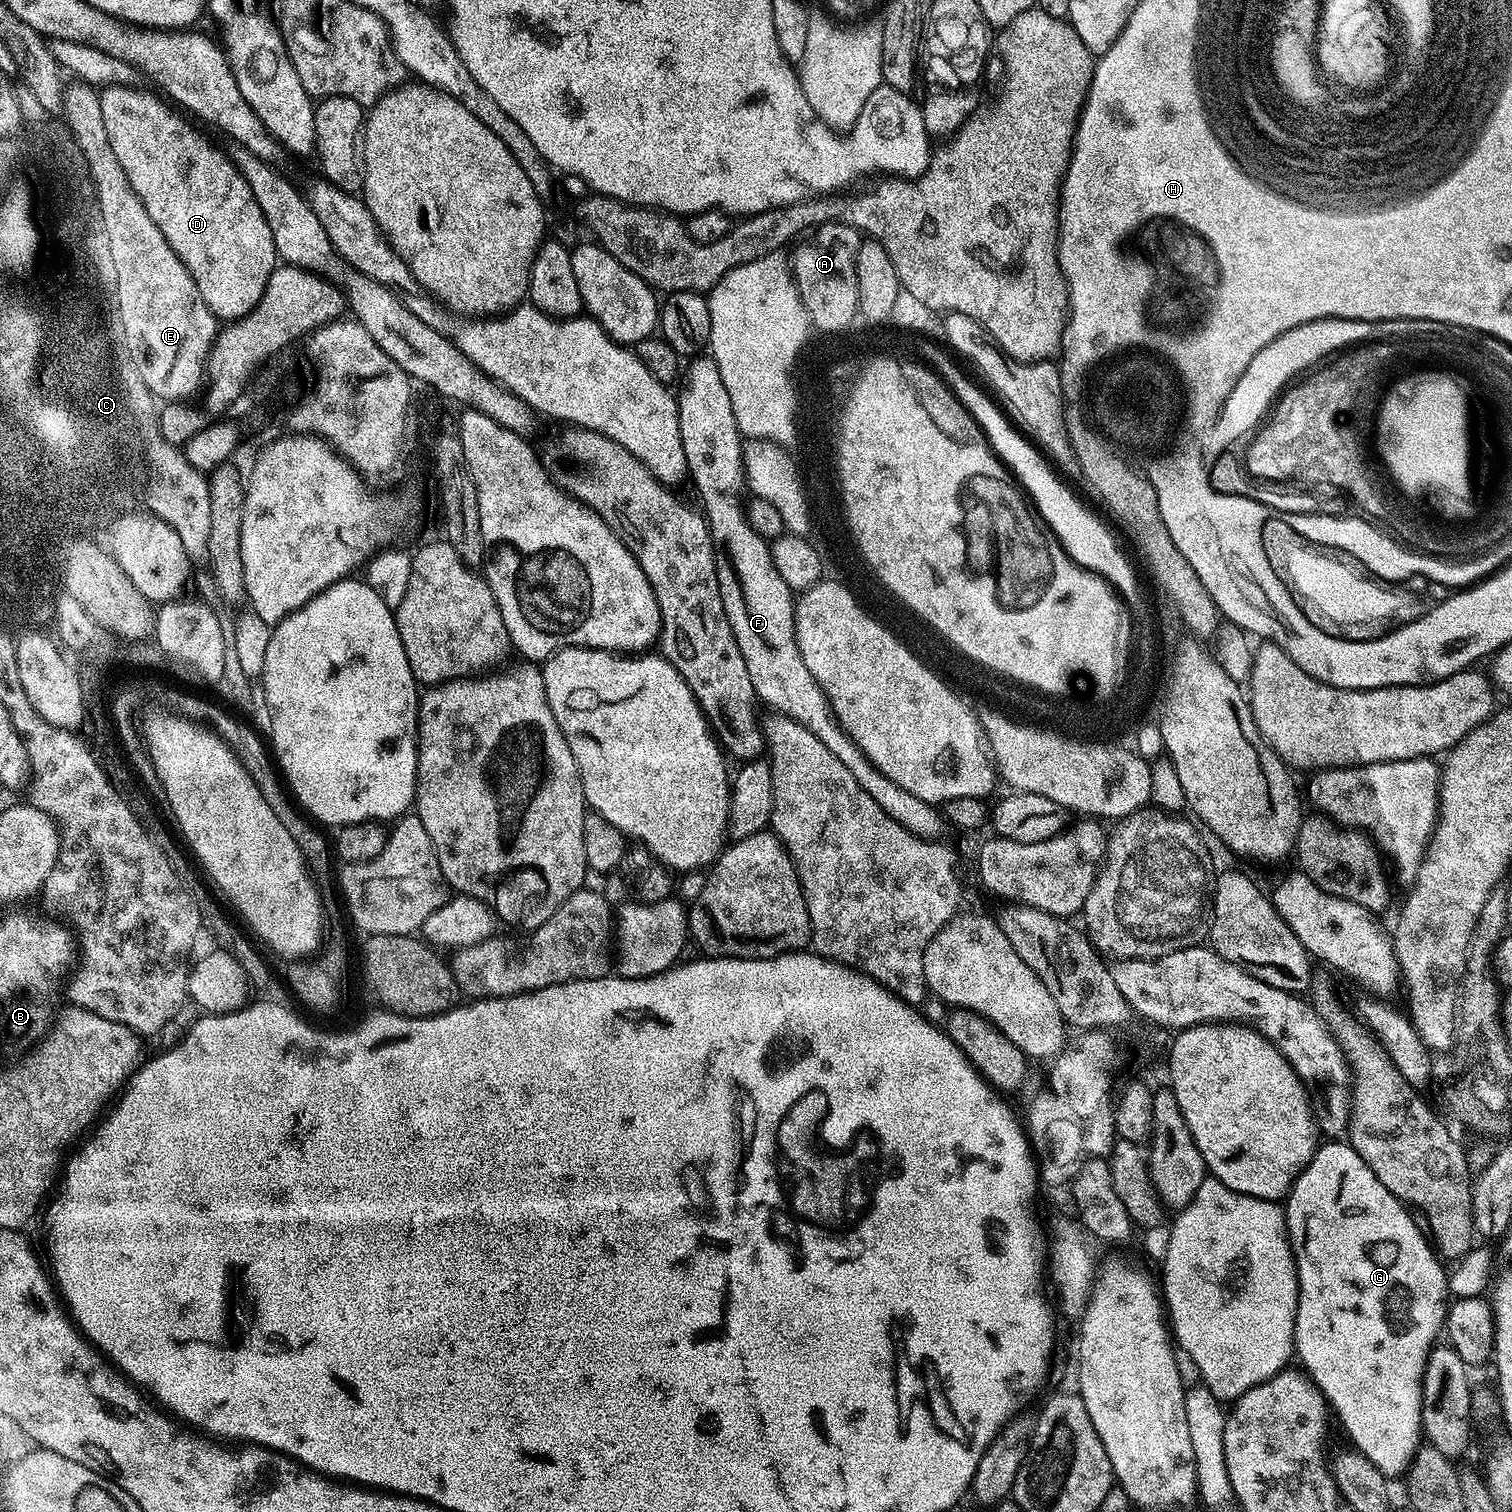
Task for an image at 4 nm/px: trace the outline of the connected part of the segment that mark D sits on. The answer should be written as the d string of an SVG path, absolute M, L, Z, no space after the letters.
M105 87L99 93L110 147L126 172L130 186L145 204L146 213L193 276L206 306L221 321L237 321L262 298L267 280L278 265L276 247L266 218L254 200L250 186L227 153L207 144L190 125L171 112L174 110L167 103L164 105L142 91L135 87Z

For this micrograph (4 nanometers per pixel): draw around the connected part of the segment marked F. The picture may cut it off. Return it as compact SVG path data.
M697 354L687 361L682 372L682 379L678 384L678 395L676 396L678 406L678 430L682 430L682 450L686 450L686 466L690 480L696 483L696 492L700 495L699 503L705 520L708 521L708 529L712 535L712 545L716 551L716 569L718 570L718 590L722 594L722 606L726 610L726 618L734 630L734 638L738 642L738 650L742 650L742 658L746 662L746 670L750 674L752 683L751 691L755 699L761 705L769 704L773 713L781 716L789 716L794 722L806 726L850 774L854 774L854 782L898 822L898 826L906 826L916 836L924 840L933 840L943 837L946 829L946 821L941 811L935 804L927 804L922 798L914 798L910 790L902 790L898 782L886 778L870 758L866 758L864 751L850 738L850 734L840 725L828 696L818 686L814 674L806 670L806 662L802 662L802 654L798 650L796 641L796 606L794 603L793 589L782 582L782 574L774 566L774 558L769 541L763 540L754 530L754 526L748 520L746 511L746 481L744 479L744 444L736 419L734 418L734 406L730 406L730 394L726 394L726 385L722 383L722 374L718 374L716 361L708 354Z

